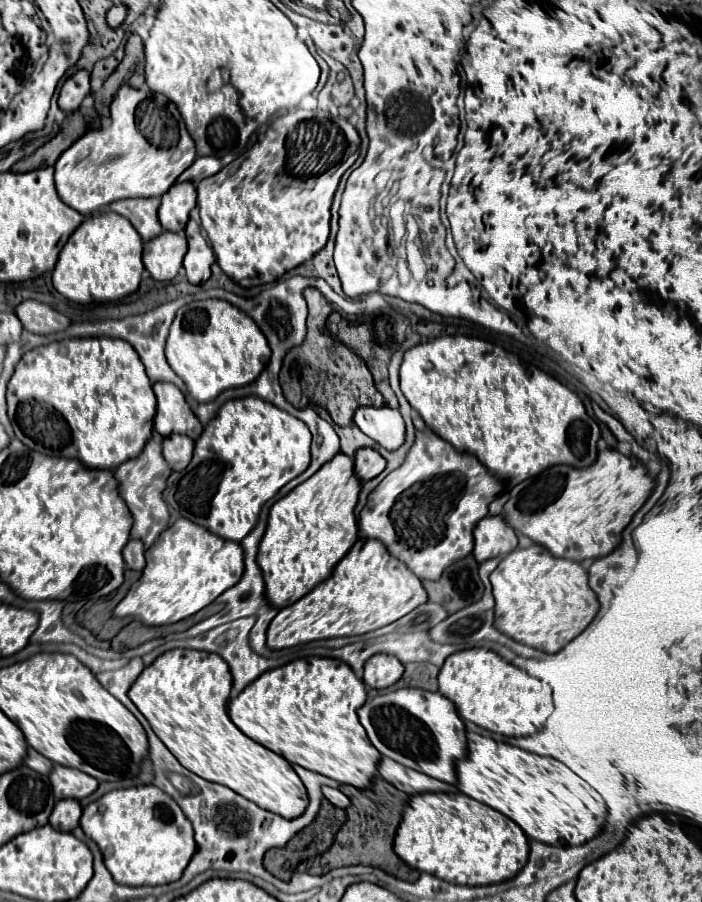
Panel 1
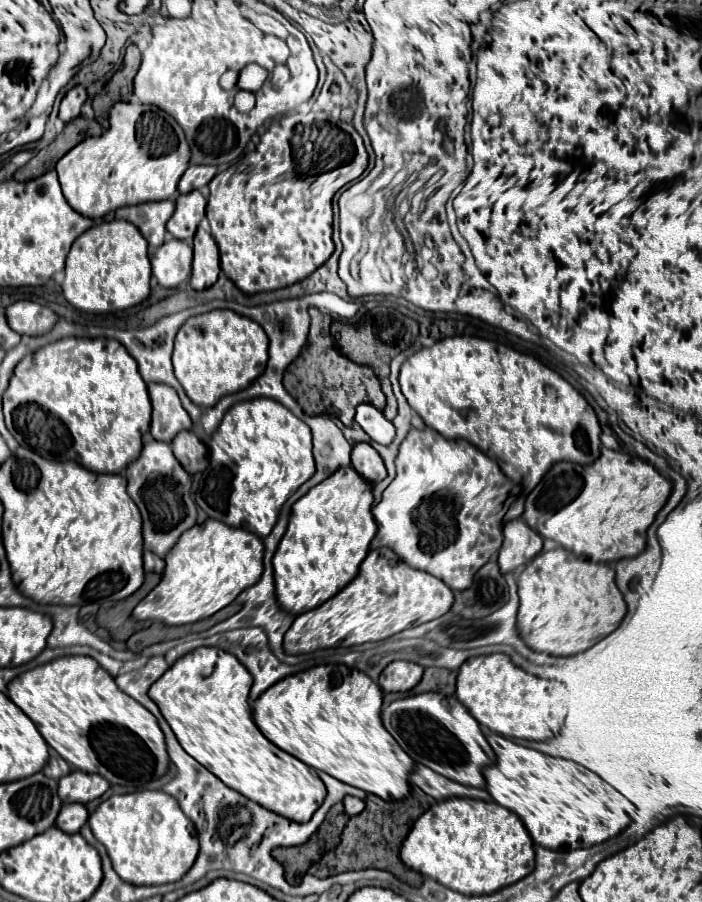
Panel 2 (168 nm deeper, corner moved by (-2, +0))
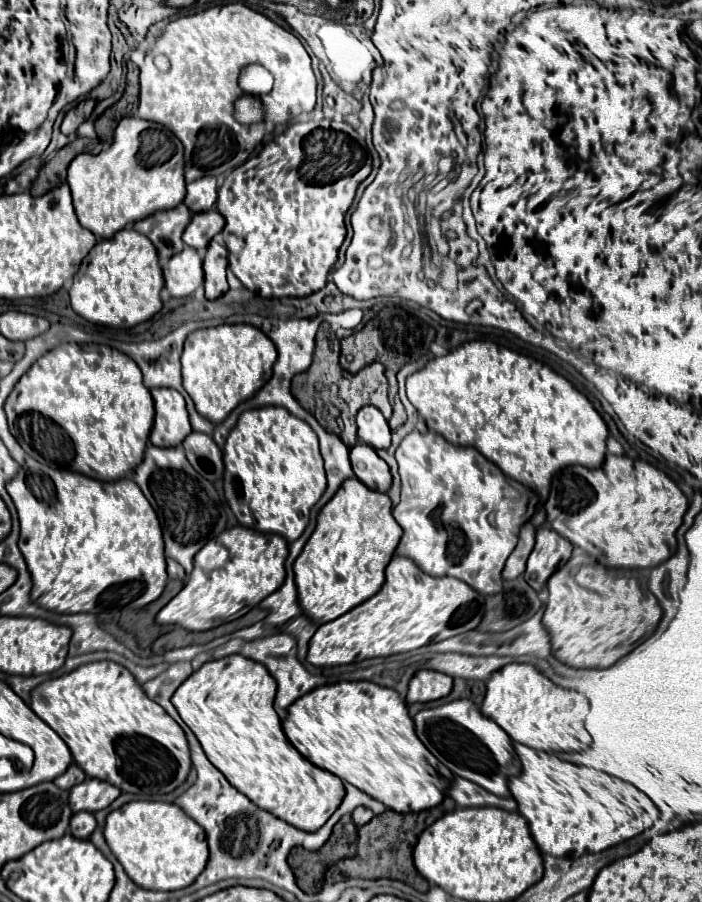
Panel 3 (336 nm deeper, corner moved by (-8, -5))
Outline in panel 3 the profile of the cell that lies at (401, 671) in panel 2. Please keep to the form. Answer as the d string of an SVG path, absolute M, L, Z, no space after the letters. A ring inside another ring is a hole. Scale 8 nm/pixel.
M418 670L410 682L408 682L408 692L406 692L406 702L432 702L438 698L448 696L452 690L452 678L436 672L436 670Z

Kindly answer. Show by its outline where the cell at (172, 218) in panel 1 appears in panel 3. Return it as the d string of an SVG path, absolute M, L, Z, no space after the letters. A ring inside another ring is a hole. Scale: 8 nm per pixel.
M204 210L192 216L190 224L186 226L182 240L186 246L196 248L196 250L204 250L206 244L222 230L224 226L224 218L218 210Z

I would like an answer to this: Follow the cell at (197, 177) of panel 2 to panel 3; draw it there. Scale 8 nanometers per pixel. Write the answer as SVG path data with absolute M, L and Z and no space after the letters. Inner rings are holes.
M202 176L186 186L186 198L184 204L190 208L190 212L202 212L210 210L216 202L216 178L214 176Z

